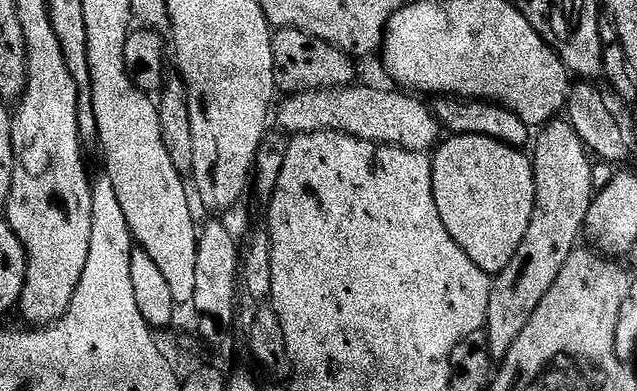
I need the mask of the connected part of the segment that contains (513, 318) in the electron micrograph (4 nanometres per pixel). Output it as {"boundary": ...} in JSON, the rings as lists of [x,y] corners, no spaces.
{"boundary":[[[566,121],[548,123],[538,132],[533,143],[534,147],[535,208],[533,217],[529,221],[529,229],[525,233],[525,237],[519,242],[519,248],[513,261],[509,261],[509,265],[501,274],[494,276],[491,284],[485,330],[487,332],[487,349],[492,360],[495,361],[507,358],[513,341],[517,341],[521,329],[525,329],[525,325],[529,325],[529,317],[533,317],[537,305],[541,305],[545,293],[549,293],[549,289],[553,289],[553,281],[557,281],[557,273],[561,273],[565,261],[569,261],[571,254],[576,251],[578,243],[575,242],[584,234],[586,215],[589,213],[595,191],[591,176],[593,163],[589,158],[587,146],[583,144],[581,137],[577,137],[577,133],[571,128],[570,123]]]}

